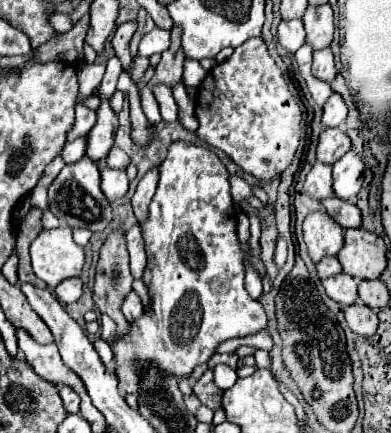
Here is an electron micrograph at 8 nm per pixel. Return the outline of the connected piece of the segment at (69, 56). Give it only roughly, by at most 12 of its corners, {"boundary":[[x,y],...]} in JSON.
{"boundary":[[82,16],[70,32],[46,42],[36,62],[82,62],[90,16]]}

